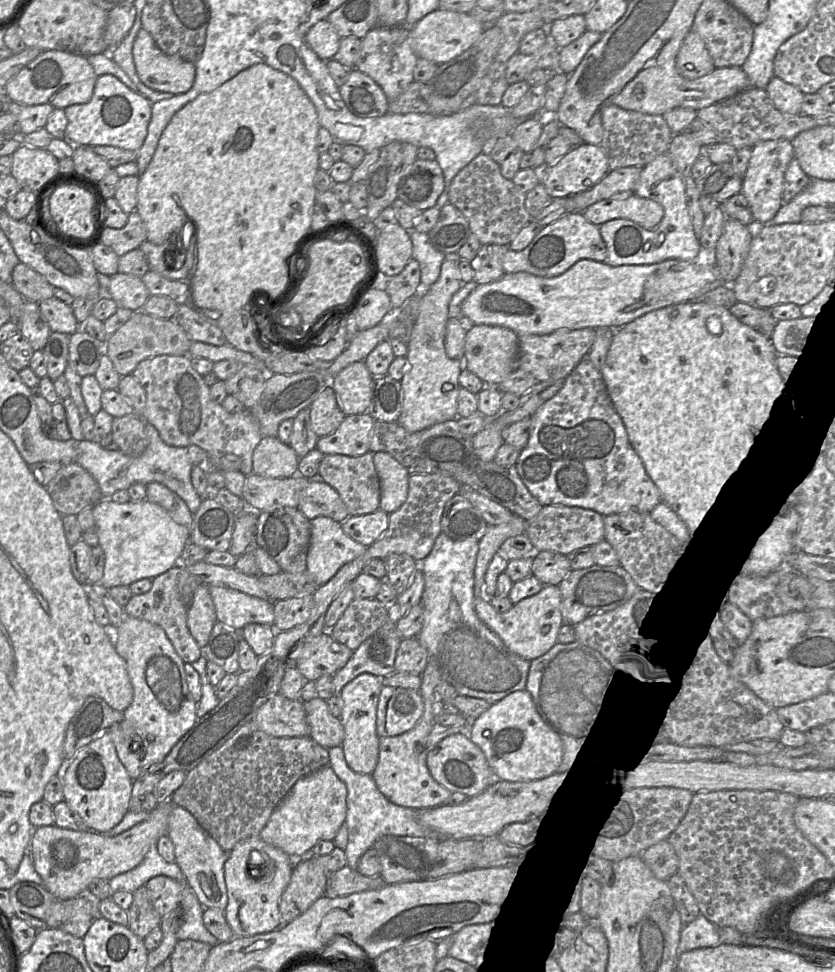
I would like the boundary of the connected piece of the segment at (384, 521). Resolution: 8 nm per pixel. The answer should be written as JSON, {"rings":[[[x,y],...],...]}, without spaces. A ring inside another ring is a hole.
{"rings":[[[378,509],[373,513],[350,516],[342,525],[343,531],[366,547],[378,540],[387,530],[389,514]]]}

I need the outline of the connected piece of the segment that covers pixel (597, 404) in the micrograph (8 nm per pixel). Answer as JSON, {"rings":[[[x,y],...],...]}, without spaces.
{"rings":[[[588,356],[577,364],[558,393],[530,418],[530,436],[515,467],[543,506],[574,506],[608,516],[628,511],[650,513],[662,502],[659,489],[629,441],[601,371]]]}

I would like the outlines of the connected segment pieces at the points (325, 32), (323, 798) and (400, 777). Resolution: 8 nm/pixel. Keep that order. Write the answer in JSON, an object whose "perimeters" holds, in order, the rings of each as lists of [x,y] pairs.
{"perimeters":[[[[326,18],[315,23],[305,36],[307,45],[324,61],[334,59],[341,39]]],[[[329,766],[301,777],[272,812],[260,838],[280,848],[293,859],[310,854],[314,845],[321,840],[333,841],[347,814],[347,787]]],[[[428,658],[427,666],[421,674],[422,685],[419,690],[424,703],[424,713],[417,725],[401,735],[379,738],[379,759],[372,773],[379,791],[392,803],[413,809],[428,809],[446,805],[452,792],[439,784],[427,766],[428,738],[439,714],[435,691],[441,682],[437,662]]]]}

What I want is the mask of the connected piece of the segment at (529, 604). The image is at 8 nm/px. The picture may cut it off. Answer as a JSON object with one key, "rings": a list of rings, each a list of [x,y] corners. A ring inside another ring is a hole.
{"rings":[[[544,585],[539,593],[522,599],[505,613],[497,612],[488,598],[478,598],[475,599],[475,611],[511,652],[529,661],[544,655],[558,643],[558,633],[564,624],[558,585]]]}

